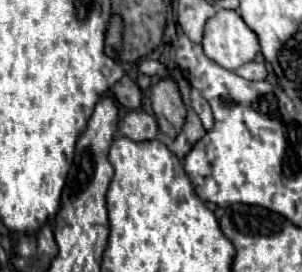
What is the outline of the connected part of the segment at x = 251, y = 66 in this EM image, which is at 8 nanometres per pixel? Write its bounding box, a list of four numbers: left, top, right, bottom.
[235,62,267,80]

